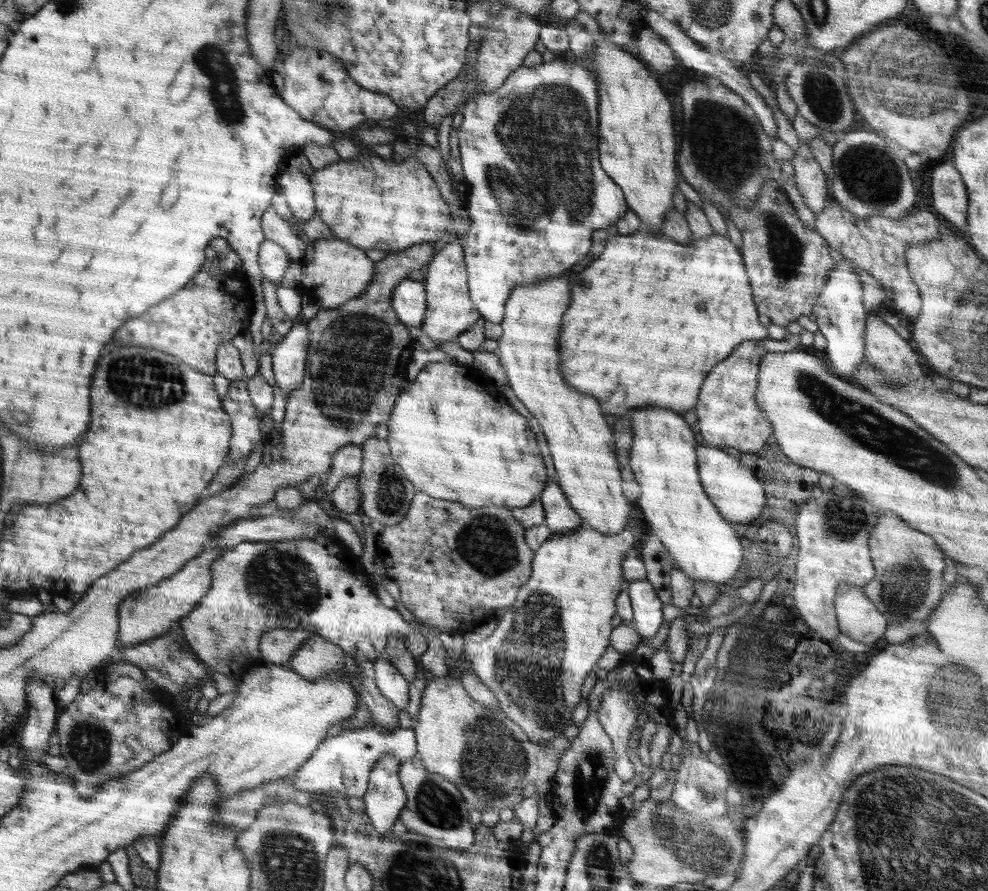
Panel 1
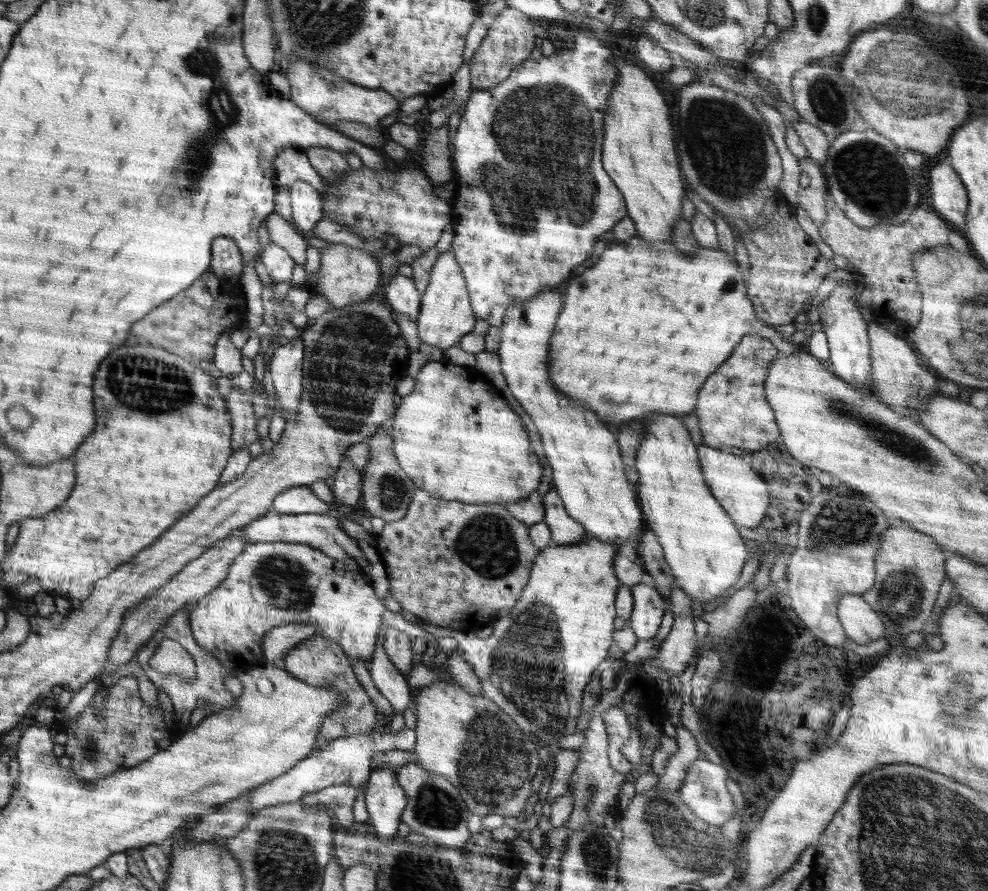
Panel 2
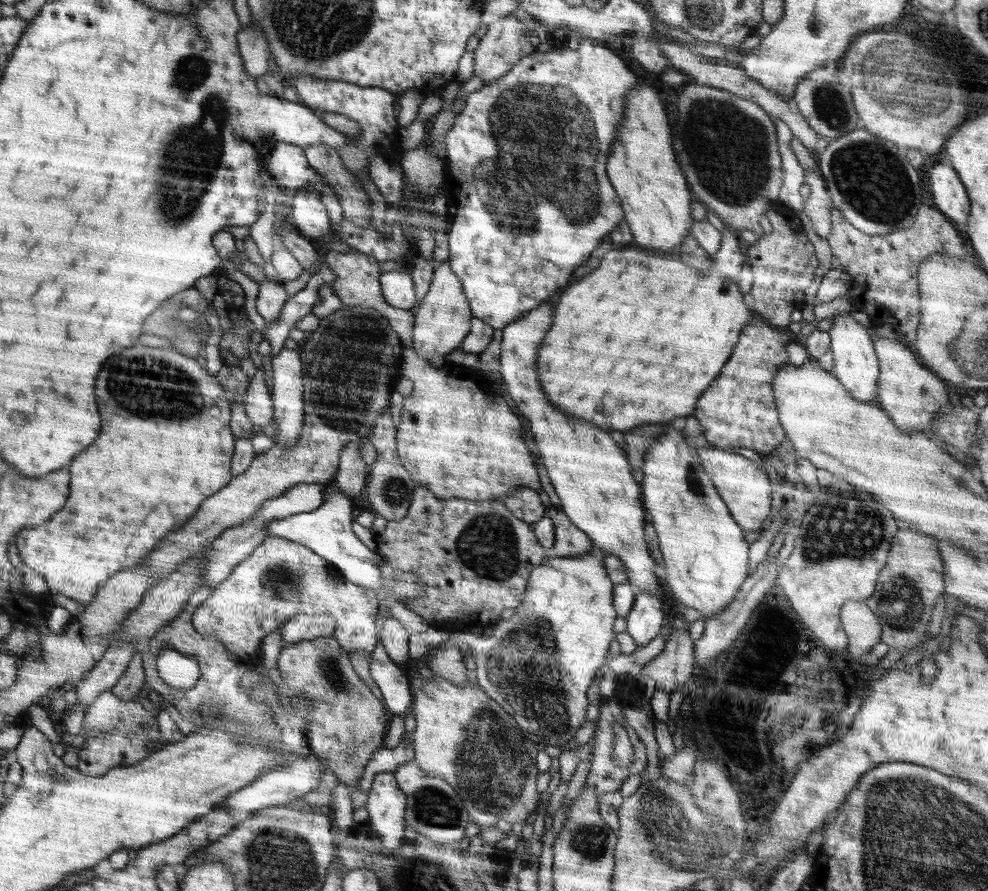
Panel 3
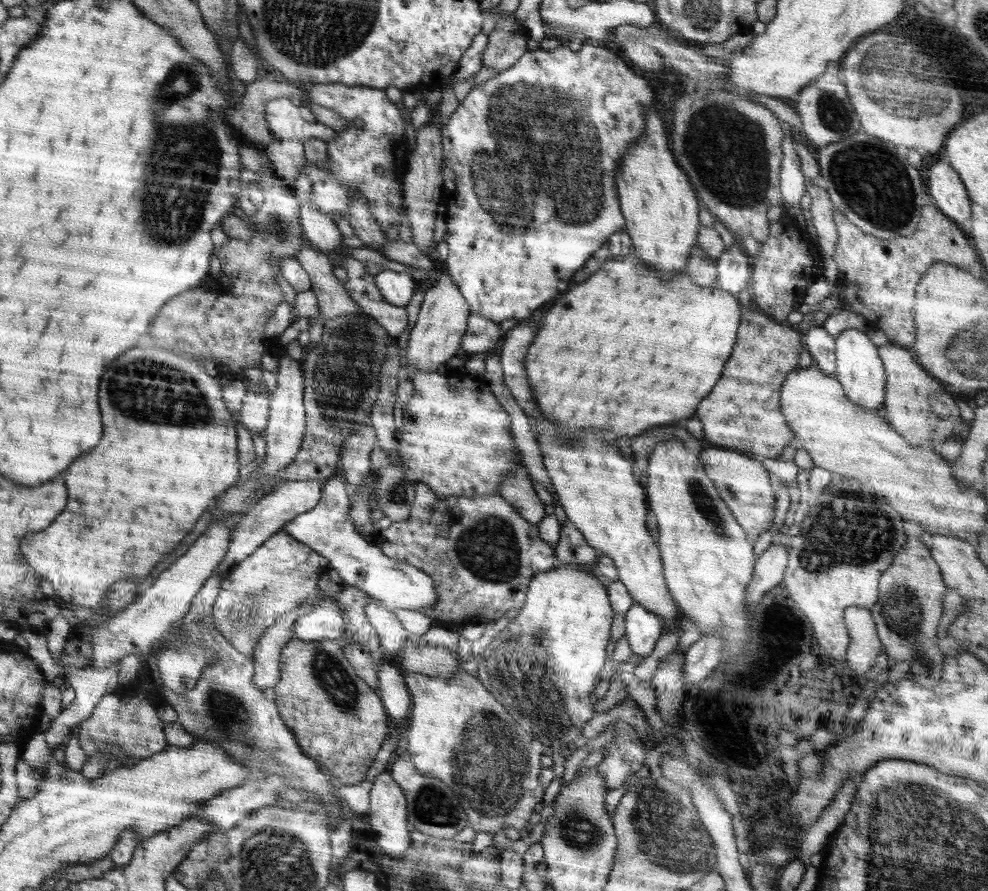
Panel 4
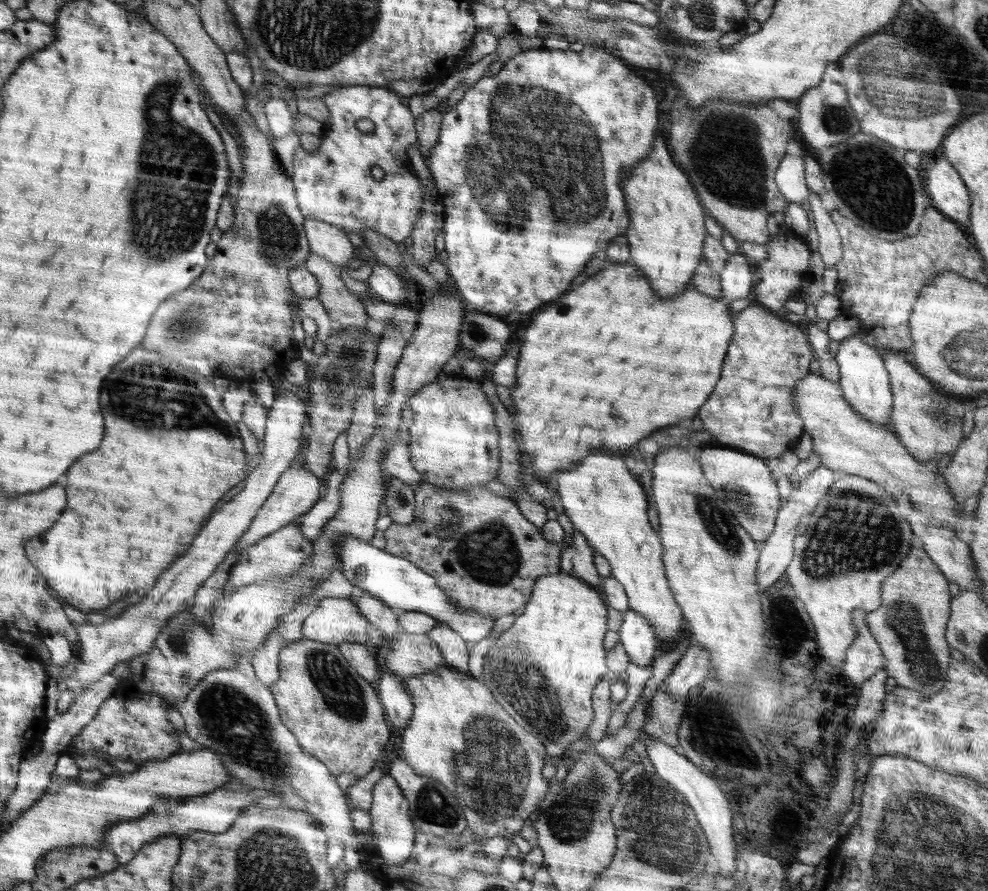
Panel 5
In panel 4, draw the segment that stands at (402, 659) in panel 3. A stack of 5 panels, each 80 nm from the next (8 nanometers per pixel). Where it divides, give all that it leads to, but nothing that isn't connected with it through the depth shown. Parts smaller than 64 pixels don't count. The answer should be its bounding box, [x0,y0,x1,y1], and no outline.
[365,599,408,658]

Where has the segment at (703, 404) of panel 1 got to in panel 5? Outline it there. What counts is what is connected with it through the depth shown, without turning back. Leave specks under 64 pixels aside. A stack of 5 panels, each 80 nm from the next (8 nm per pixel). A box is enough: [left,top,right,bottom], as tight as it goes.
[698,303,815,460]

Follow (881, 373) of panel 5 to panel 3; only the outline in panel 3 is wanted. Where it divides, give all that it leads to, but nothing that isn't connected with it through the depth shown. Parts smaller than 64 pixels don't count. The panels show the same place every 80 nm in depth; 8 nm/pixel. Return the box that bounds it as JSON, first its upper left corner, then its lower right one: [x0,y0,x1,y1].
[830,313,879,403]

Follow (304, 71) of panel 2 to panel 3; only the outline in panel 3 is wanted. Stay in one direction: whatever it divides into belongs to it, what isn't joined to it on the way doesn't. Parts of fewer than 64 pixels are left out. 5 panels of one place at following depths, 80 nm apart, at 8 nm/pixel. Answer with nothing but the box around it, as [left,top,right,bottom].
[291,73,406,183]

